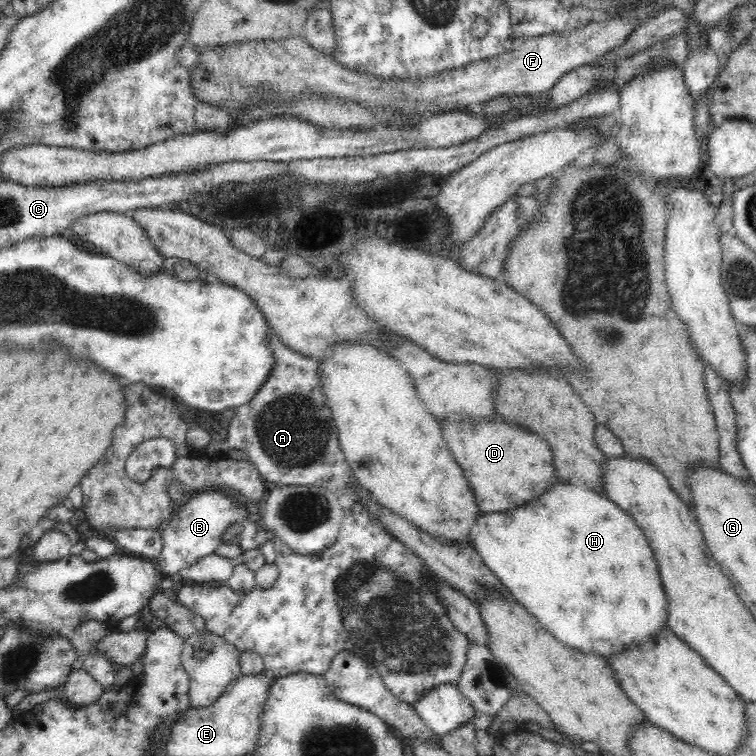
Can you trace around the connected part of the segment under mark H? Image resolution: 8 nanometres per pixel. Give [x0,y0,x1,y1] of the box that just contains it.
[470,477,666,658]

